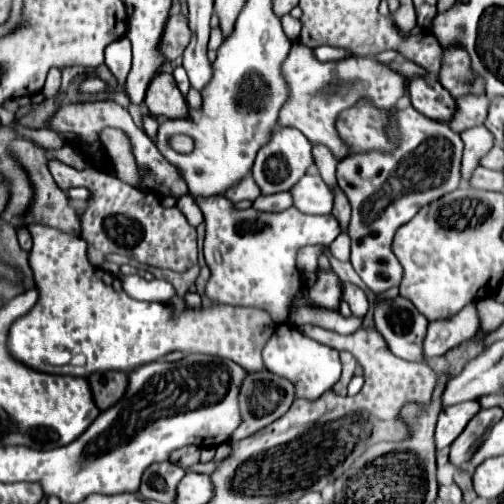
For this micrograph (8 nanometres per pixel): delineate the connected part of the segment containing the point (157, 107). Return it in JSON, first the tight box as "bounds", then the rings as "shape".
{"bounds":[145,73,187,119],"shape":[[[157,73],[145,95],[145,105],[151,115],[163,119],[179,119],[187,117],[187,103],[181,91],[175,85],[175,79],[171,73]]]}

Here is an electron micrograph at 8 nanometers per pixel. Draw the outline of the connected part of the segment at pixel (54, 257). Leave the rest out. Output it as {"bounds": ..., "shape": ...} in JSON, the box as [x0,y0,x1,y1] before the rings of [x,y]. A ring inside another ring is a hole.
{"bounds":[9,225,277,377],"shape":[[[29,225],[33,247],[29,251],[29,267],[33,271],[33,281],[39,293],[39,301],[33,309],[19,317],[9,331],[9,351],[11,355],[25,363],[27,367],[53,375],[75,375],[89,377],[97,371],[131,371],[139,365],[161,359],[171,351],[181,353],[207,353],[239,363],[245,371],[261,371],[261,351],[273,335],[277,323],[267,311],[257,307],[233,307],[223,303],[213,303],[209,307],[187,307],[181,315],[173,315],[171,305],[163,303],[145,303],[127,297],[121,287],[121,279],[105,269],[97,269],[87,259],[87,243],[79,237],[61,233],[47,225]]]}

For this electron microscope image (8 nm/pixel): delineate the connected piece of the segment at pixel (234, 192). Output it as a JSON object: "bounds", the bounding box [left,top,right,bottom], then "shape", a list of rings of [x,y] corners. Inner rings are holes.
{"bounds":[225,175,261,203],"shape":[[[247,175],[241,183],[237,183],[235,187],[231,187],[231,189],[225,193],[225,197],[227,197],[229,201],[233,201],[233,203],[243,201],[243,199],[255,201],[259,195],[261,195],[261,191],[257,191],[257,183],[253,183],[253,177],[251,177],[251,175]]]}

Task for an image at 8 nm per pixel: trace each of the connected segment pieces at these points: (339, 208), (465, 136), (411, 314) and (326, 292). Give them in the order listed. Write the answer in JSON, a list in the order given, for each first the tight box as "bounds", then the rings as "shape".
[{"bounds":[331,187,351,231],"shape":[[[335,187],[335,189],[333,189],[333,197],[335,197],[335,201],[333,201],[333,211],[331,211],[331,213],[339,219],[341,229],[343,229],[343,231],[347,231],[349,217],[351,217],[351,205],[349,205],[349,201],[347,201],[345,193],[343,193],[339,187]]]},{"bounds":[461,125,493,181],"shape":[[[479,125],[479,127],[473,127],[473,129],[465,129],[461,133],[461,139],[465,143],[461,175],[463,175],[463,181],[467,181],[473,173],[473,169],[479,165],[479,159],[485,153],[489,153],[489,149],[493,147],[493,135],[485,125]]]},{"bounds":[375,299,425,361],"shape":[[[409,299],[375,301],[375,327],[385,337],[393,355],[405,361],[423,361],[425,317]]]},{"bounds":[309,271,341,309],"shape":[[[317,271],[317,281],[309,289],[309,301],[325,307],[337,309],[341,297],[341,281],[335,271]]]}]

